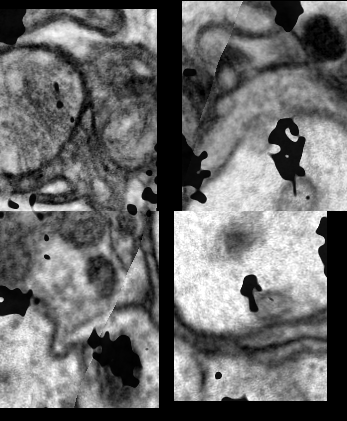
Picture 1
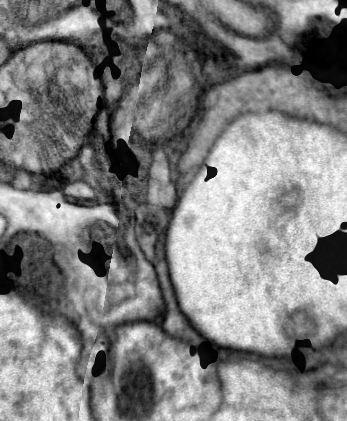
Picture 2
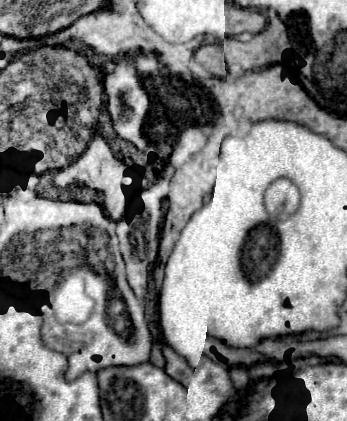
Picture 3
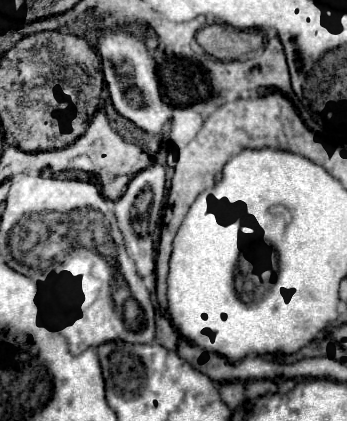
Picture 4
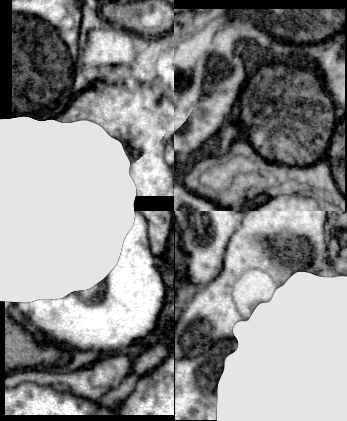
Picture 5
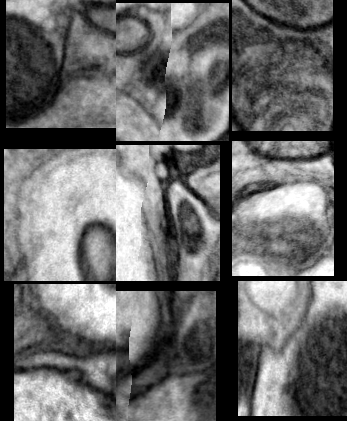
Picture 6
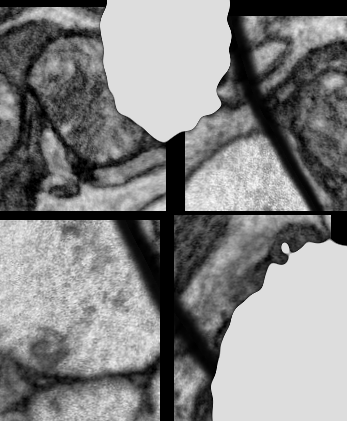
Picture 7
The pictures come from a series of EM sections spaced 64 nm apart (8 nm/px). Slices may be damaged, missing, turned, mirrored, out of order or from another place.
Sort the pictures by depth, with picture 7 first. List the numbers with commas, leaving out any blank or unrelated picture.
7, 2, 1, 3, 4, 6, 5

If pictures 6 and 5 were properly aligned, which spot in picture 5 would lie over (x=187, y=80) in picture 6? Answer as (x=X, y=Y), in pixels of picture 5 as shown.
(x=205, y=61)

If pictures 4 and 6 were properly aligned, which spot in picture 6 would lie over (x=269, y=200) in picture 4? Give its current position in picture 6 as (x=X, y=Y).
(x=89, y=185)

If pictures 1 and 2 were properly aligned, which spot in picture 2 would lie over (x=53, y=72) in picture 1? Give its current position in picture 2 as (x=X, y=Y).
(x=72, y=68)

